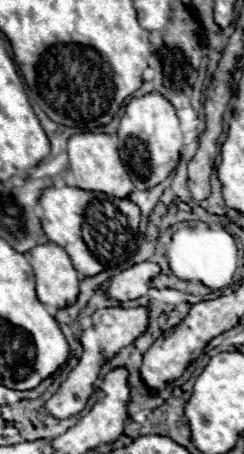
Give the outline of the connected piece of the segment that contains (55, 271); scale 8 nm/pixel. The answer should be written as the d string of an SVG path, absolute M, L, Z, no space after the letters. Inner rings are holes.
M46 242L34 246L28 256L36 274L38 300L50 308L74 304L80 276L74 270L66 250L54 242Z

